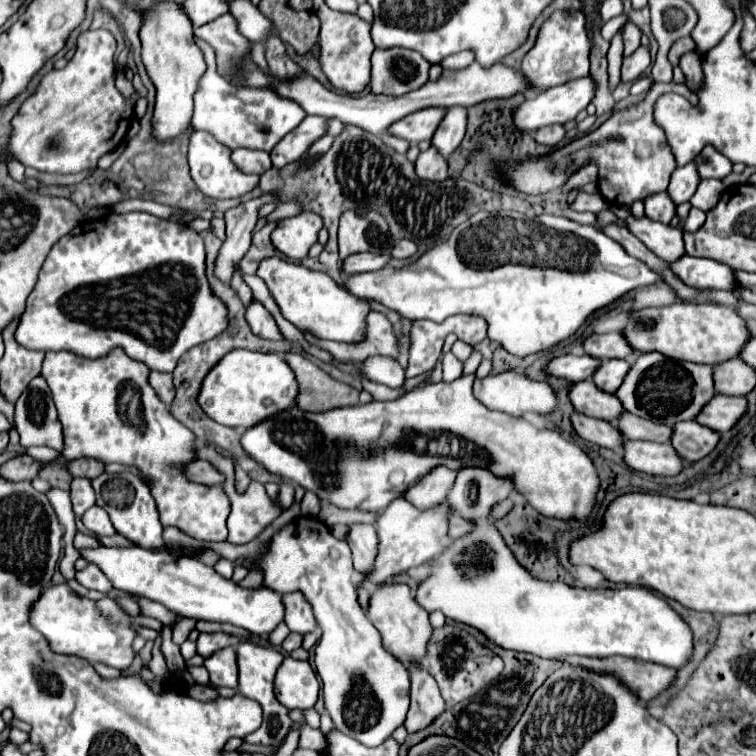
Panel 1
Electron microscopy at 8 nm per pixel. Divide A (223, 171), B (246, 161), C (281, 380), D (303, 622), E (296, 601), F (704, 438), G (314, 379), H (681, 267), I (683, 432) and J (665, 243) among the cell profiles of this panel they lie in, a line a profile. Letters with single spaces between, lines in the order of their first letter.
A
B
C
D E
F I
G
H
J

